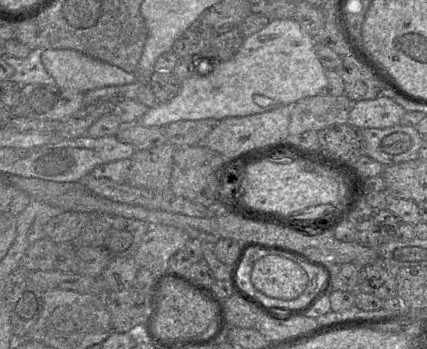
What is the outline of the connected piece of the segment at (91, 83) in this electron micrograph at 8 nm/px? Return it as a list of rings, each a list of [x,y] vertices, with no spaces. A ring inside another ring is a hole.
[[[45,49],[42,51],[41,61],[47,72],[55,79],[56,85],[73,92],[87,92],[107,86],[119,86],[138,80],[136,73],[125,70],[88,56],[73,49]]]

